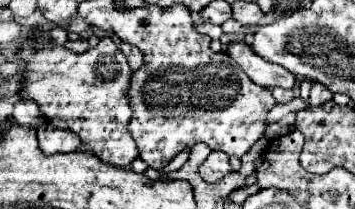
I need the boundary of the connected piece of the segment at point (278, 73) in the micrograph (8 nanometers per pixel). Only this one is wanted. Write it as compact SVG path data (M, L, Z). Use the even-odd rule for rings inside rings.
M245 41L231 43L227 47L227 53L231 59L235 59L241 65L241 69L247 73L247 77L253 83L267 87L267 89L271 89L271 87L293 89L295 87L297 79L291 75L291 71L287 71L281 65L275 65L275 63L269 63L269 61L257 57Z

